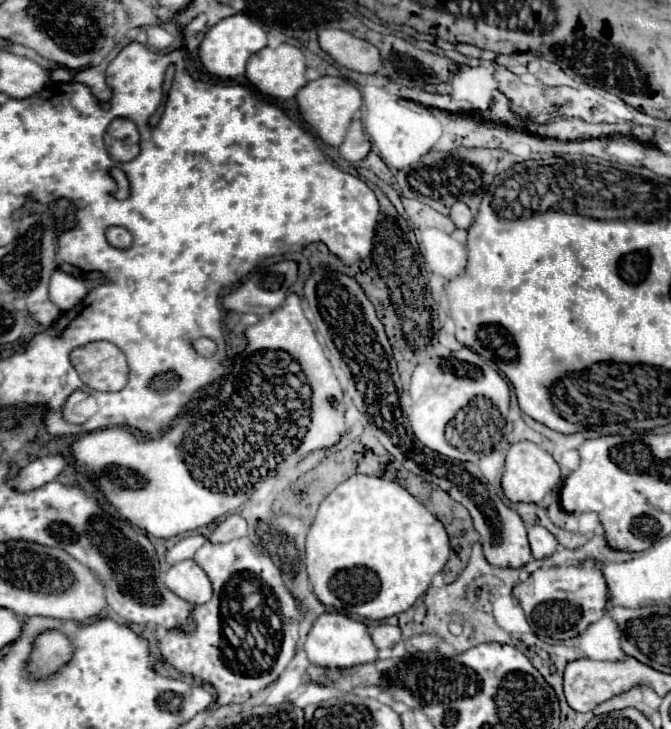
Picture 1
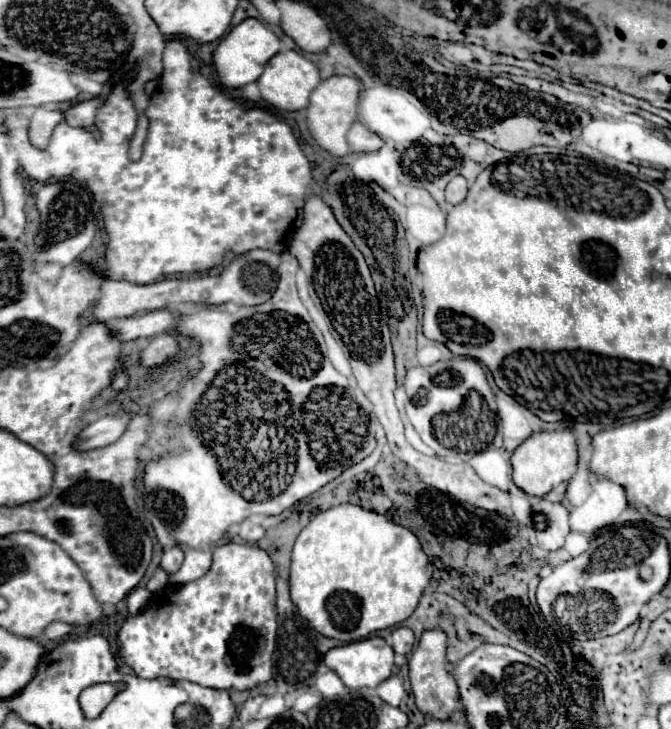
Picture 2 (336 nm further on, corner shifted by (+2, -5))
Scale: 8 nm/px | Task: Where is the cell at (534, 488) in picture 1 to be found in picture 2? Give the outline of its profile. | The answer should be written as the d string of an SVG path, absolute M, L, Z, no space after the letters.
M542 431L528 437L522 445L512 451L514 485L532 497L542 497L564 481L570 481L576 473L578 453L576 441L570 431Z

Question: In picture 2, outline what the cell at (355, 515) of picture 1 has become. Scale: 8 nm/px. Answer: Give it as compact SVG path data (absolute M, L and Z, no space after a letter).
M342 503L318 513L298 535L292 551L290 565L290 595L300 615L316 627L322 635L340 639L344 643L370 637L370 633L394 627L408 619L422 591L428 587L434 573L434 565L424 553L420 539L408 529L382 513L364 509L360 505Z

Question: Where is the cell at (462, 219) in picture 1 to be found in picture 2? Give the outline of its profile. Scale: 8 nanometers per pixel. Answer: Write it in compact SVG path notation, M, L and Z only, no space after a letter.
M456 175L456 177L448 183L448 187L446 187L446 201L448 201L450 205L458 205L458 203L462 203L462 201L466 199L466 191L468 191L466 179L464 179L462 175Z

